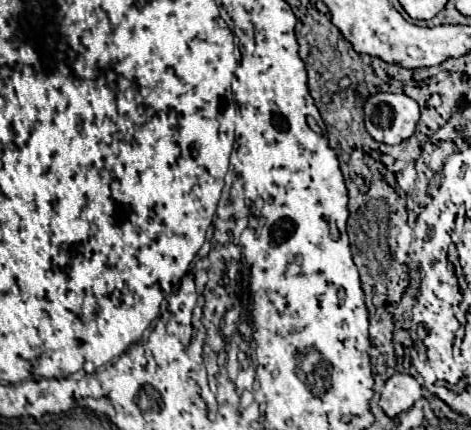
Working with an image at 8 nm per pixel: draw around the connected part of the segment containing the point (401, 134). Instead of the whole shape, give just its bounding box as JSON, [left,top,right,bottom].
[365,93,419,145]

